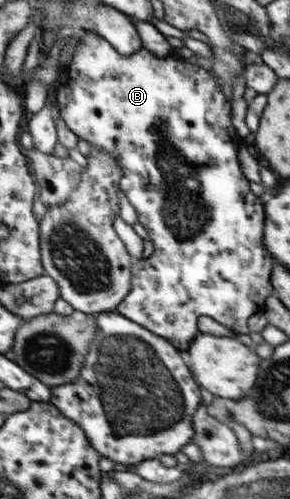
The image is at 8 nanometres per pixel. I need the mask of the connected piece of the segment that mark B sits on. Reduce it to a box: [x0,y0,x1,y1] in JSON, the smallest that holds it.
[55,30,273,352]

